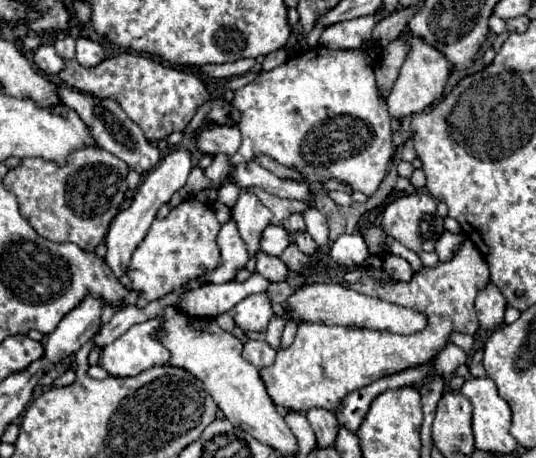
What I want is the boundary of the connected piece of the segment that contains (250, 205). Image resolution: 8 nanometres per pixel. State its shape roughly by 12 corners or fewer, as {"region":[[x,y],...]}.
{"region":[[242,191],[232,217],[248,247],[248,271],[256,271],[258,239],[272,213]]}

